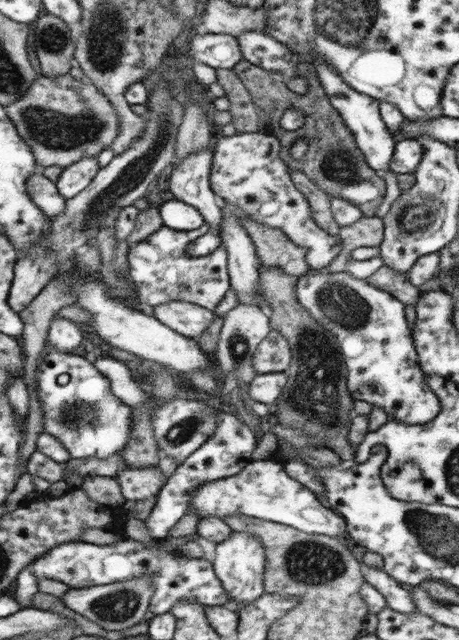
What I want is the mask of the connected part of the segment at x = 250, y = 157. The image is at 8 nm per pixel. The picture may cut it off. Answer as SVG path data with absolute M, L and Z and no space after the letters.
M258 131L226 137L216 133L212 150L210 188L219 201L240 207L253 221L280 229L295 245L307 250L310 269L323 269L341 256L340 236L327 233L313 219L310 203L295 187L291 167L281 159L280 142L272 134Z

